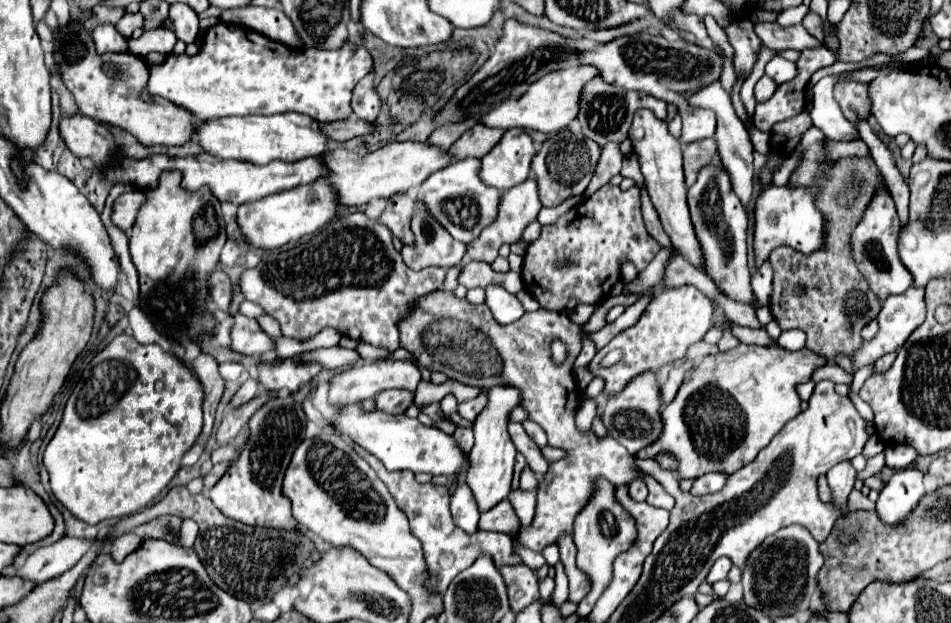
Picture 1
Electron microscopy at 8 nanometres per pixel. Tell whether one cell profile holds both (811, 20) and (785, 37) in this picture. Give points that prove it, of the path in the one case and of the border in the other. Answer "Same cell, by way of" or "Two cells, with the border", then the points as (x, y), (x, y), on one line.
Two cells, with the border (802, 23), (804, 28), (815, 39), (823, 41)

